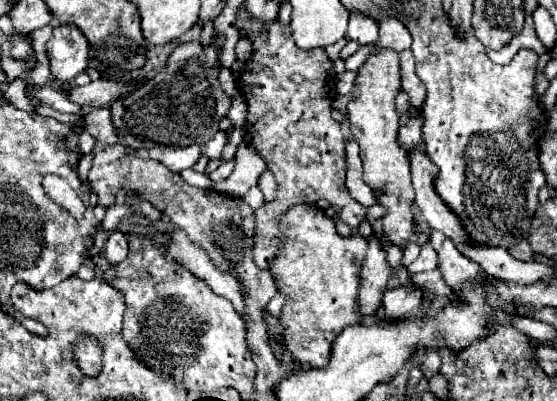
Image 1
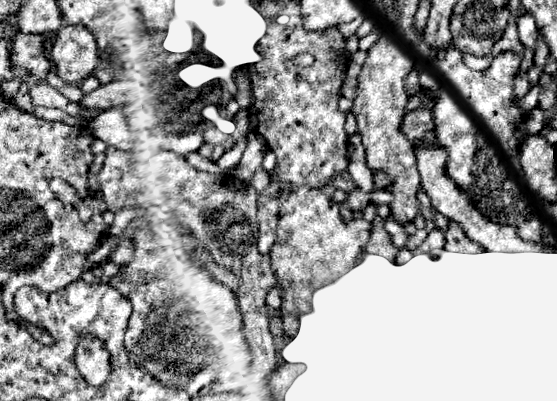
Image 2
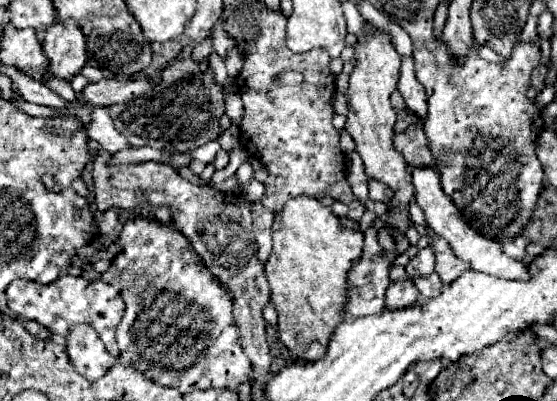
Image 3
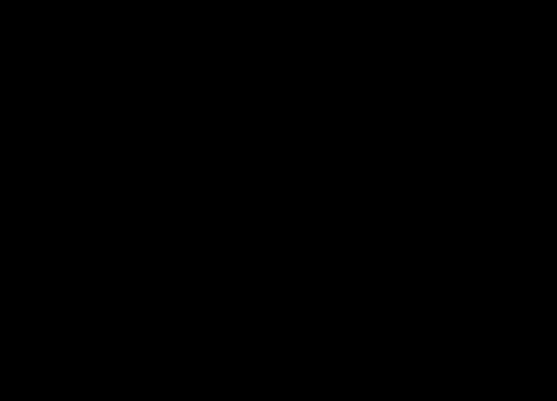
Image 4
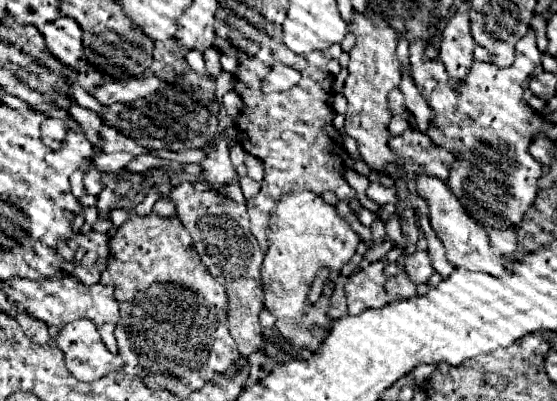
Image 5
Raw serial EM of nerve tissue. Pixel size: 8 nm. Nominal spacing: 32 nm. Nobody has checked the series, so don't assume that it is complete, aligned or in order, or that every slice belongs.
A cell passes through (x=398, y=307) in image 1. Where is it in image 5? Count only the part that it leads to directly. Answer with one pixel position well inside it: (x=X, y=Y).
(x=399, y=288)

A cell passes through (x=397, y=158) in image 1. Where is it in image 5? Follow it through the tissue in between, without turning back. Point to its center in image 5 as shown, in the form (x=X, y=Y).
(x=375, y=71)

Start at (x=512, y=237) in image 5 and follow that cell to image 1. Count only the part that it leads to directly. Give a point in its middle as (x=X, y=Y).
(x=522, y=252)

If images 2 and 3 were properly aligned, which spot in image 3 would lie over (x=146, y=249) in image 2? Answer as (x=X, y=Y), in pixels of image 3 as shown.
(x=136, y=246)

